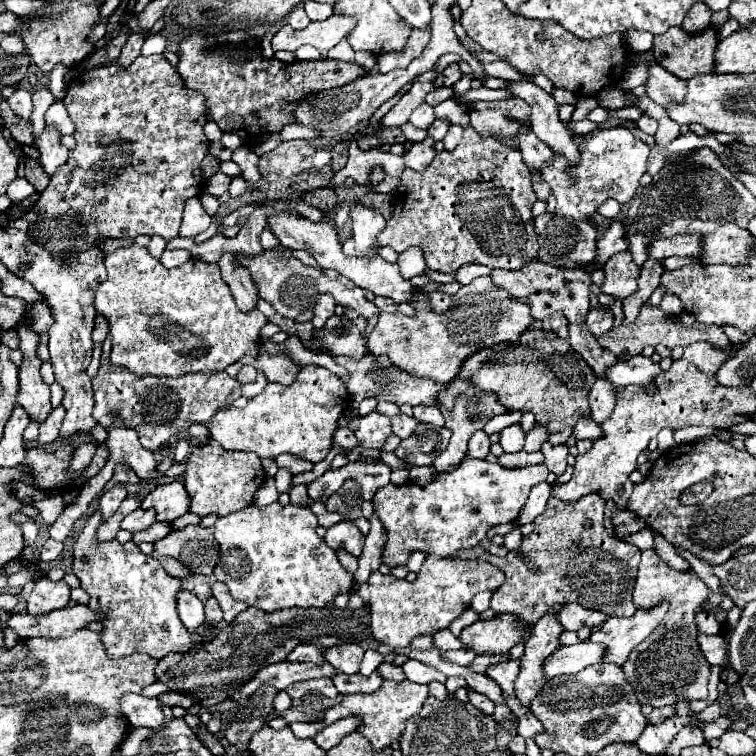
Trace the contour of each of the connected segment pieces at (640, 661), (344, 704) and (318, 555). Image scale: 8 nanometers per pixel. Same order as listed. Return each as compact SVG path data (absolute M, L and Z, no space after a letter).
M652 548L642 552L632 600L638 610L656 608L658 604L668 602L668 612L656 626L656 630L632 650L626 664L622 666L626 680L630 682L630 686L634 686L634 694L640 704L658 708L674 704L678 700L706 700L712 668L700 650L698 628L694 622L696 610L702 608L702 602L706 598L708 586L696 574L670 570L670 566L666 566Z
M384 680L382 686L376 692L370 694L346 694L344 700L336 706L332 706L330 710L326 710L326 718L322 722L292 722L290 728L298 738L314 738L314 734L318 734L318 730L322 730L324 726L346 718L346 716L354 716L360 720L358 732L370 742L370 746L374 750L384 750L386 746L390 746L394 740L400 740L400 736L406 730L406 720L412 718L414 714L418 714L418 710L422 708L424 700L428 698L428 686L424 684L414 684L410 680L402 680L402 682L388 682Z
M278 502L266 506L266 508L256 508L248 506L246 510L234 512L226 518L218 518L214 524L214 538L220 544L220 560L214 568L216 580L224 582L230 588L230 594L234 600L244 602L248 606L274 612L282 608L324 608L330 604L338 594L346 594L352 588L352 574L348 574L332 548L316 534L318 520L310 512L310 508L300 508L300 506L280 506Z

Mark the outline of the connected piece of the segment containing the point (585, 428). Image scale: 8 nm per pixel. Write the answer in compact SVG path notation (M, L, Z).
M590 420L578 422L572 432L572 436L576 436L578 440L594 440L594 438L598 438L598 434L602 434L602 428Z

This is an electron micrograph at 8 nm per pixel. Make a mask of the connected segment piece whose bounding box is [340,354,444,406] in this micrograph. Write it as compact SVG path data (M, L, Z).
M366 354L362 356L360 360L352 360L352 358L346 358L342 356L340 358L340 364L350 372L350 380L346 384L348 388L348 394L352 400L360 402L364 398L376 398L376 400L382 400L386 398L388 402L394 402L394 404L412 404L412 406L418 406L418 404L426 404L426 406L432 406L434 404L434 394L438 394L438 390L442 390L444 386L436 384L436 382L430 382L430 380L422 380L422 378L410 378L408 374L402 374L402 370L394 370L392 362L388 362L386 356L374 356L374 354Z

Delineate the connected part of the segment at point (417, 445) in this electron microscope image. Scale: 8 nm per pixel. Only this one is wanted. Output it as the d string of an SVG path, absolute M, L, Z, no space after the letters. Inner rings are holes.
M420 424L418 430L400 442L394 454L408 466L430 466L434 464L438 452L446 450L452 432L444 426Z

